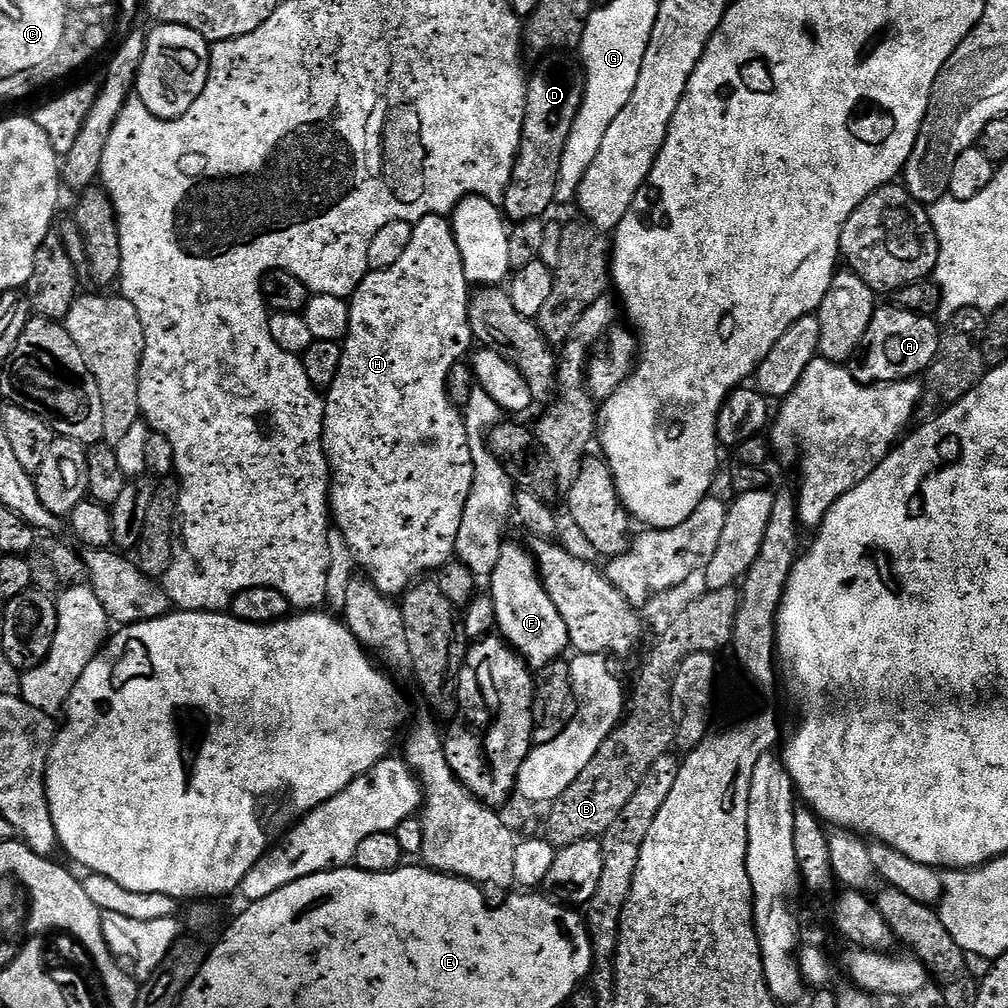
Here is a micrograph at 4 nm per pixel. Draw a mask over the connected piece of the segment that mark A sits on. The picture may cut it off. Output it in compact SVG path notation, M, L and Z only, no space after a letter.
M895 306L877 307L862 342L846 367L859 384L893 384L896 380L911 380L927 373L938 354L941 329L930 316L920 316Z

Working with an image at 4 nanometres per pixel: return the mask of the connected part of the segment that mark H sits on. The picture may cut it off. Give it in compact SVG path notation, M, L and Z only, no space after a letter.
M427 216L417 220L412 225L410 246L406 246L402 258L398 258L398 262L394 262L394 266L386 270L369 271L350 297L350 322L348 335L342 341L342 366L338 366L338 378L334 378L331 388L327 389L324 402L324 454L328 458L330 469L330 516L335 527L339 528L346 538L346 546L350 546L357 569L384 596L403 597L413 584L425 579L429 574L440 572L456 555L455 542L458 541L458 530L462 523L463 510L466 509L466 500L470 497L474 462L471 461L464 413L450 402L446 378L454 365L461 363L469 355L468 347L473 347L474 344L468 321L469 299L470 285L462 266L462 254L458 250L451 223L443 216Z

